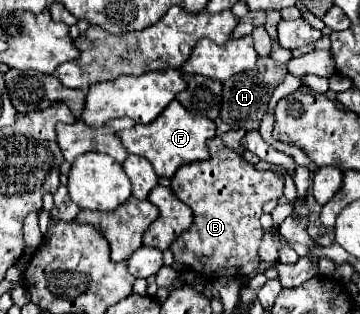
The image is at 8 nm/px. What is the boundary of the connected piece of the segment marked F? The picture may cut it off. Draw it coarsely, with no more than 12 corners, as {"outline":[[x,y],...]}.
{"outline":[[171,101],[119,137],[159,177],[209,157],[215,121]]}

